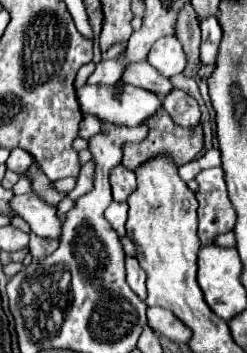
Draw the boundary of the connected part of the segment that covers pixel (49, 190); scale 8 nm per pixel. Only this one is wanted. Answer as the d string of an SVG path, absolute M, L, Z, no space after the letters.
M36 164L30 166L30 170L26 172L26 176L32 180L32 186L34 186L34 192L44 198L48 204L58 204L66 194L60 194L52 188L52 182L40 172L40 168Z

